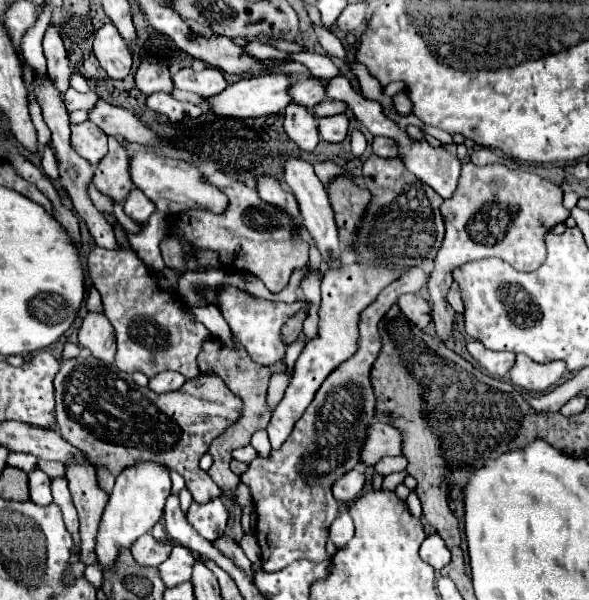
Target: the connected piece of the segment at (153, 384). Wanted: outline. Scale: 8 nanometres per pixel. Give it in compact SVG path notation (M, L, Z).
M162 371L158 375L154 375L148 383L148 389L156 391L156 393L168 393L168 391L176 391L184 385L184 377L176 371Z

